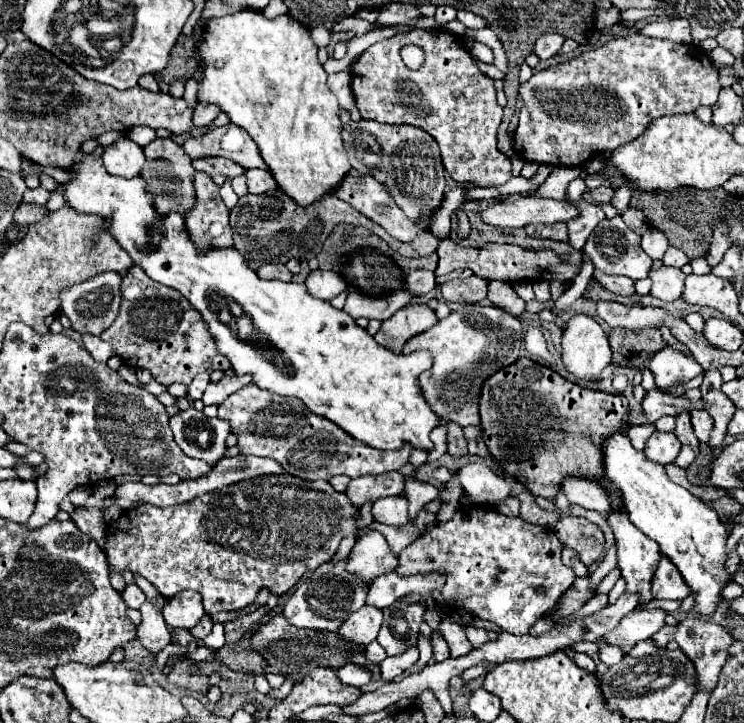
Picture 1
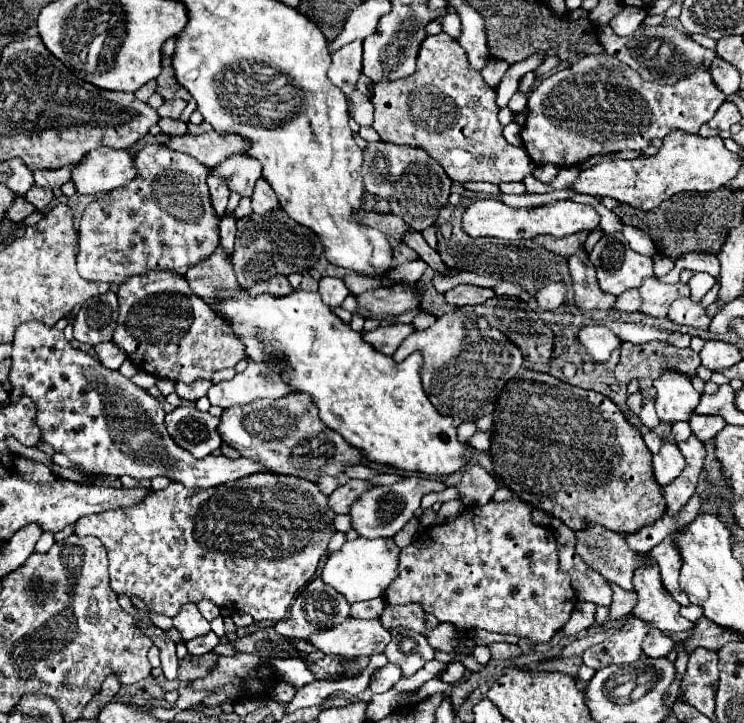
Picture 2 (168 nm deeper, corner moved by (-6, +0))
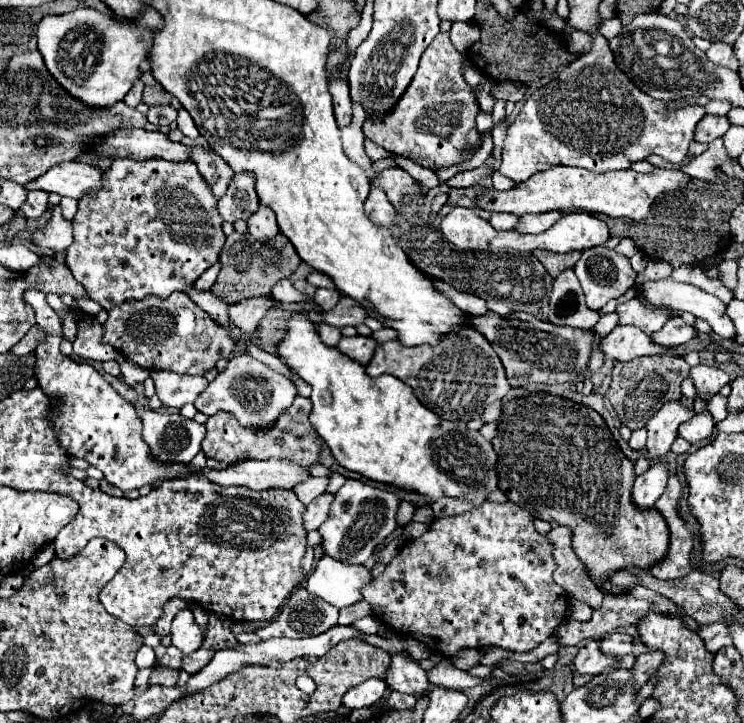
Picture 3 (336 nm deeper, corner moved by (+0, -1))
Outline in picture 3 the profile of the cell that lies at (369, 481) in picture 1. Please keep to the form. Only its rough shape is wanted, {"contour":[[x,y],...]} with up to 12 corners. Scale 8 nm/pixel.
{"contour":[[321,494],[303,516],[307,532],[317,530],[329,516],[333,494]]}

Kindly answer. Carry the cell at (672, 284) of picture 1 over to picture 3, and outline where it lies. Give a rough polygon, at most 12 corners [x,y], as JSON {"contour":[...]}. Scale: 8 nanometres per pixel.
{"contour":[[639,298],[615,308],[619,324],[653,334],[669,320],[669,312],[649,308]]}

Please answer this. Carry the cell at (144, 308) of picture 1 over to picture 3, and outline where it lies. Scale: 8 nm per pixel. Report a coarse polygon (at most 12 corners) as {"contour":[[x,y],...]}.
{"contour":[[185,292],[127,300],[103,344],[195,376],[235,340]]}

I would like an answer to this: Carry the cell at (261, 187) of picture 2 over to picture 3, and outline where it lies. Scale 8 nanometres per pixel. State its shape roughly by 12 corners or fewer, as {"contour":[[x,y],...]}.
{"contour":[[261,206],[249,218],[249,234],[271,240],[279,234],[275,212]]}

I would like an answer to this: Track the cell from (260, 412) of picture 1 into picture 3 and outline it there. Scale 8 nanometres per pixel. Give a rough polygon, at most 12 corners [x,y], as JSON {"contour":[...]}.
{"contour":[[297,396],[265,432],[229,412],[205,422],[207,458],[283,458],[309,468],[323,440]]}

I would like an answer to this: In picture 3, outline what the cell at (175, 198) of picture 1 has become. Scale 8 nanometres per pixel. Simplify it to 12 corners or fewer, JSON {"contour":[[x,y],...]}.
{"contour":[[119,158],[81,196],[65,264],[107,312],[219,260],[191,160]]}

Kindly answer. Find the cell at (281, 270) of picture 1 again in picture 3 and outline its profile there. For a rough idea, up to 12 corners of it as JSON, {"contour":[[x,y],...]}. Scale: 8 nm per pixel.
{"contour":[[247,298],[231,304],[229,322],[251,334],[275,300]]}

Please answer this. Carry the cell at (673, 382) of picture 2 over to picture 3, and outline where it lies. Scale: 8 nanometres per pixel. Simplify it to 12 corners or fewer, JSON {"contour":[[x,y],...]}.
{"contour":[[667,402],[647,424],[647,458],[671,450],[677,428],[695,412]]}

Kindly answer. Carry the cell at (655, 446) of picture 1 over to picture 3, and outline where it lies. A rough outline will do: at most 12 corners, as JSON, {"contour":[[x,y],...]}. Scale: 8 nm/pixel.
{"contour":[[665,462],[635,478],[633,504],[653,508],[669,478]]}

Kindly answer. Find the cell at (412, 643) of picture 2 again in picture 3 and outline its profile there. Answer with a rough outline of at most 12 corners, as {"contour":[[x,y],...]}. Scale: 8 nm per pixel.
{"contour":[[405,652],[387,670],[391,690],[425,696],[425,670]]}

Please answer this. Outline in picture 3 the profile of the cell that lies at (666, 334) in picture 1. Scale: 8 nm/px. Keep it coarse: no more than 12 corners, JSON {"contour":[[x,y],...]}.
{"contour":[[705,401],[705,412],[683,422],[679,436],[691,444],[713,434],[711,414]]}

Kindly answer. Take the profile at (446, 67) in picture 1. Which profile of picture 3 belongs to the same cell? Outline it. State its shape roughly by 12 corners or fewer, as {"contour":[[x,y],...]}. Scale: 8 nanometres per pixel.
{"contour":[[439,32],[365,136],[431,170],[469,160],[479,106]]}

